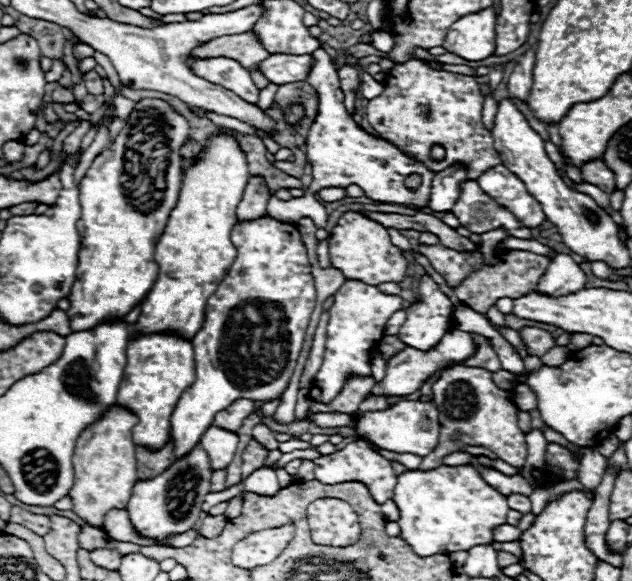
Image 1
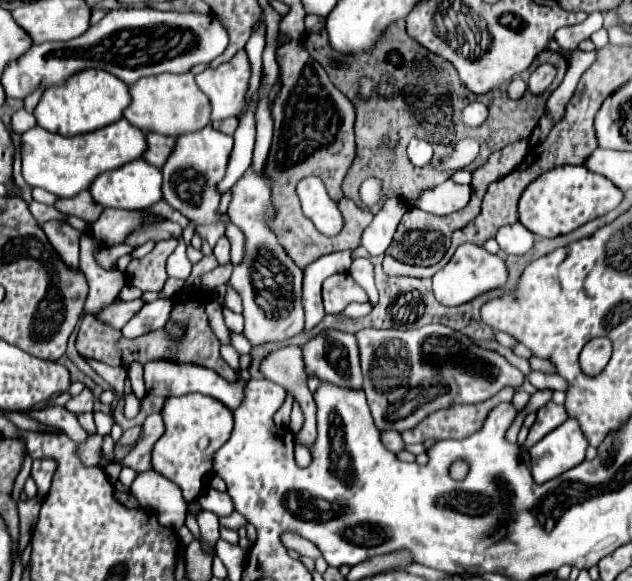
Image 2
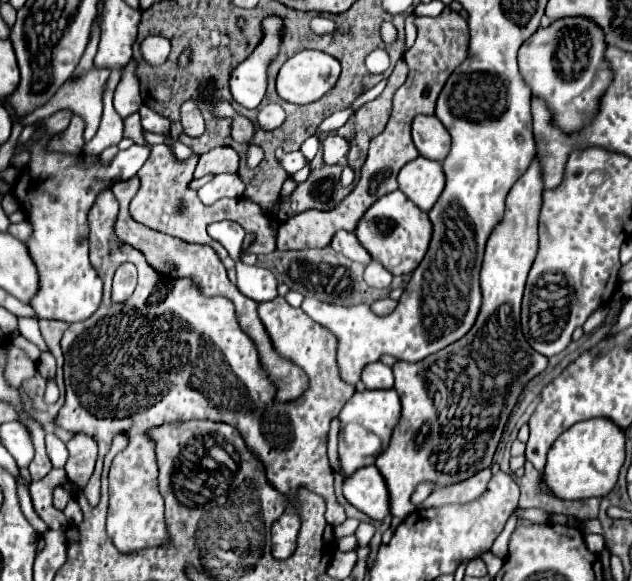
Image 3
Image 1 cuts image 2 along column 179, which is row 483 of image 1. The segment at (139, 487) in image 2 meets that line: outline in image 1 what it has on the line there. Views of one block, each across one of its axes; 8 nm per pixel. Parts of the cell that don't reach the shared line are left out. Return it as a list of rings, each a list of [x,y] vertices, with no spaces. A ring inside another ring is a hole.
[[[472,458],[470,460],[470,466],[476,466],[476,470],[480,470],[480,476],[496,486],[496,490],[500,490],[500,494],[508,496],[508,494],[524,494],[524,496],[530,496],[534,492],[534,488],[528,484],[528,480],[522,476],[522,474],[516,474],[516,476],[506,476],[494,468],[486,468],[478,462],[478,458]]]

